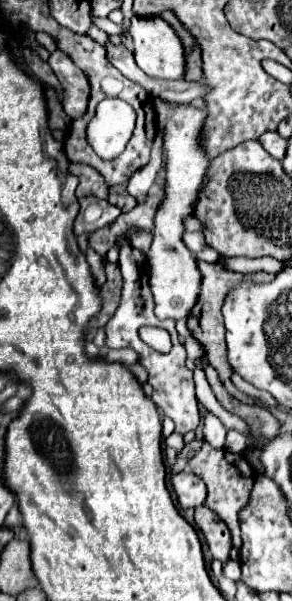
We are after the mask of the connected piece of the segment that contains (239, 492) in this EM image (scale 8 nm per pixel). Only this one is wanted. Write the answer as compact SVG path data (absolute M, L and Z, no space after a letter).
M204 441L202 449L188 461L188 467L192 473L198 473L202 477L202 481L206 483L206 487L208 487L206 505L222 517L222 521L230 529L233 547L240 548L242 539L238 513L240 513L240 507L244 507L244 503L248 503L248 495L250 495L250 489L254 483L254 469L248 465L248 461L244 459L242 453L232 453L228 449L214 449L208 441Z

